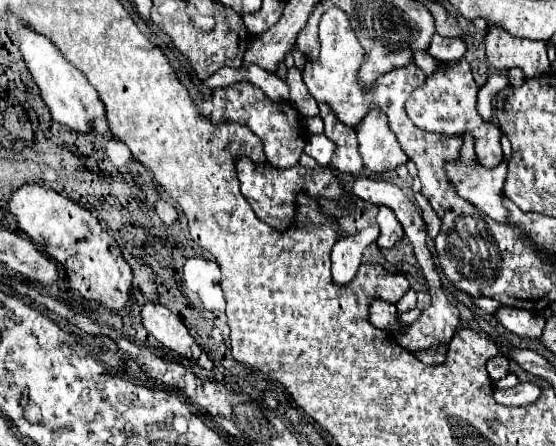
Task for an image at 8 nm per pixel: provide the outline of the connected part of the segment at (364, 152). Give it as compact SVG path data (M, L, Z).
M371 107L361 119L361 125L355 127L355 133L363 163L373 173L391 171L397 165L405 165L409 161L395 139L395 133L389 129L387 117L381 113L381 109Z

